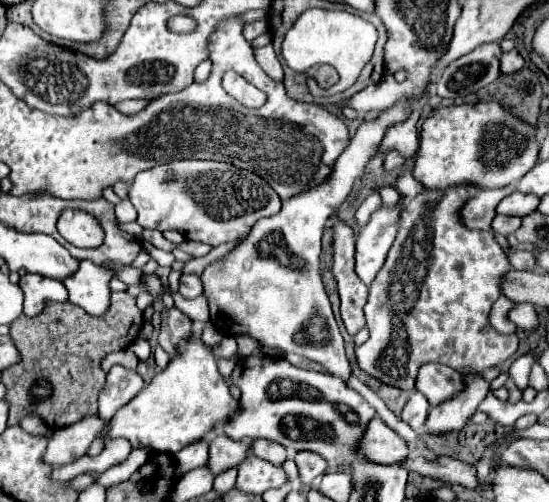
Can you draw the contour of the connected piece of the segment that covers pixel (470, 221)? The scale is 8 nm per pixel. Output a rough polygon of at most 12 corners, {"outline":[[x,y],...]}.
{"outline":[[481,189],[461,209],[469,229],[493,231],[491,221],[501,199],[515,191]]}

